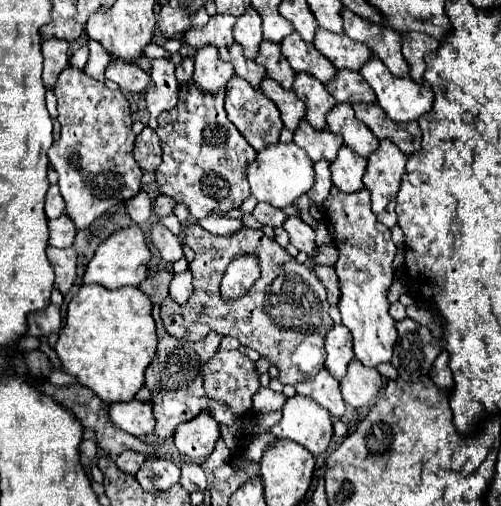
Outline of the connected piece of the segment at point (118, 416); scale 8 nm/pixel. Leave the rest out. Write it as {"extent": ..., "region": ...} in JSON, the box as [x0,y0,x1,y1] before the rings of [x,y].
{"extent":[109,401,155,437],"region":[[[127,401],[127,403],[113,403],[109,407],[109,417],[111,423],[115,423],[119,429],[143,437],[149,435],[155,427],[155,417],[151,411],[151,403],[141,403],[141,401]]]}

